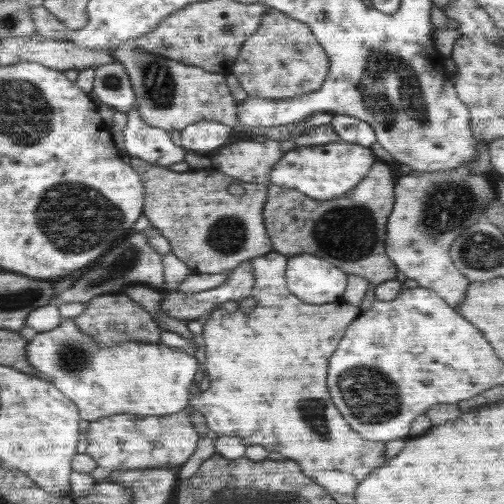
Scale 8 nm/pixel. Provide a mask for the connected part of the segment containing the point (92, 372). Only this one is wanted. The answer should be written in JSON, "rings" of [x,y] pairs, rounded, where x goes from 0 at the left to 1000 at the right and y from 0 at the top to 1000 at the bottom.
{"rings":[[[143,631],[123,633],[119,647],[73,661],[67,675],[58,679],[58,687],[52,690],[60,724],[71,730],[79,748],[113,764],[139,794],[153,802],[163,833],[183,837],[234,821],[315,827],[357,817],[373,806],[381,788],[377,764],[381,764],[393,732],[391,712],[385,704],[317,679],[240,681],[232,687],[198,692],[165,661],[159,651],[151,651]]]}

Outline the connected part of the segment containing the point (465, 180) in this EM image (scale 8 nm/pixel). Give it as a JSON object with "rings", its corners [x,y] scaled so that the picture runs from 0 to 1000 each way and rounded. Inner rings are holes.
{"rings":[[[948,306],[933,325],[913,329],[913,333],[833,343],[817,337],[817,341],[794,349],[784,361],[784,405],[768,442],[764,498],[786,534],[798,540],[806,552],[825,556],[833,569],[853,571],[853,575],[867,579],[895,609],[917,603],[935,556],[929,556],[899,528],[891,488],[919,456],[962,438],[960,421],[966,407],[984,399],[988,389],[984,369],[962,343],[933,345],[933,337],[938,337],[946,317]]]}

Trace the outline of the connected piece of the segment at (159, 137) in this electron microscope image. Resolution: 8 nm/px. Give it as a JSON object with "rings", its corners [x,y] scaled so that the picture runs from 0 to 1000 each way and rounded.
{"rings":[[[274,216],[252,222],[254,240],[240,260],[252,306],[321,331],[351,331],[365,321],[369,300],[343,286],[335,260],[290,244]]]}

